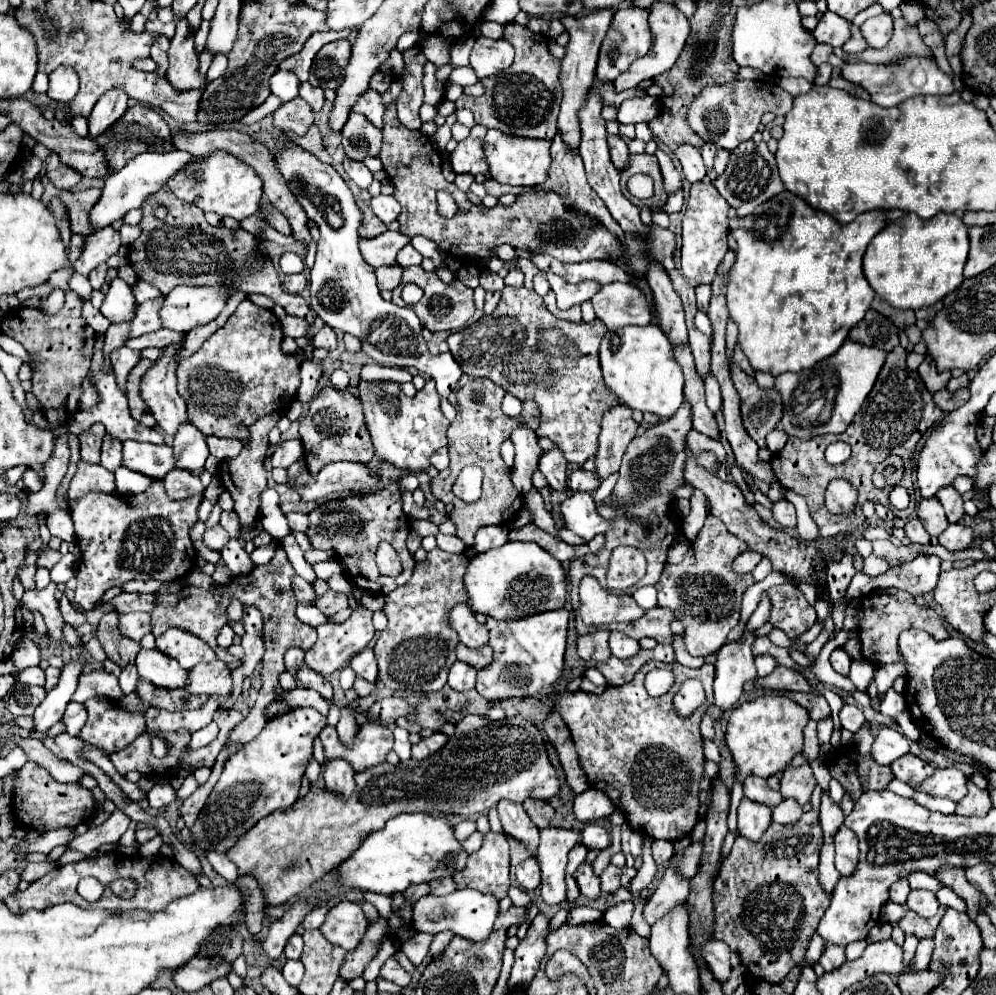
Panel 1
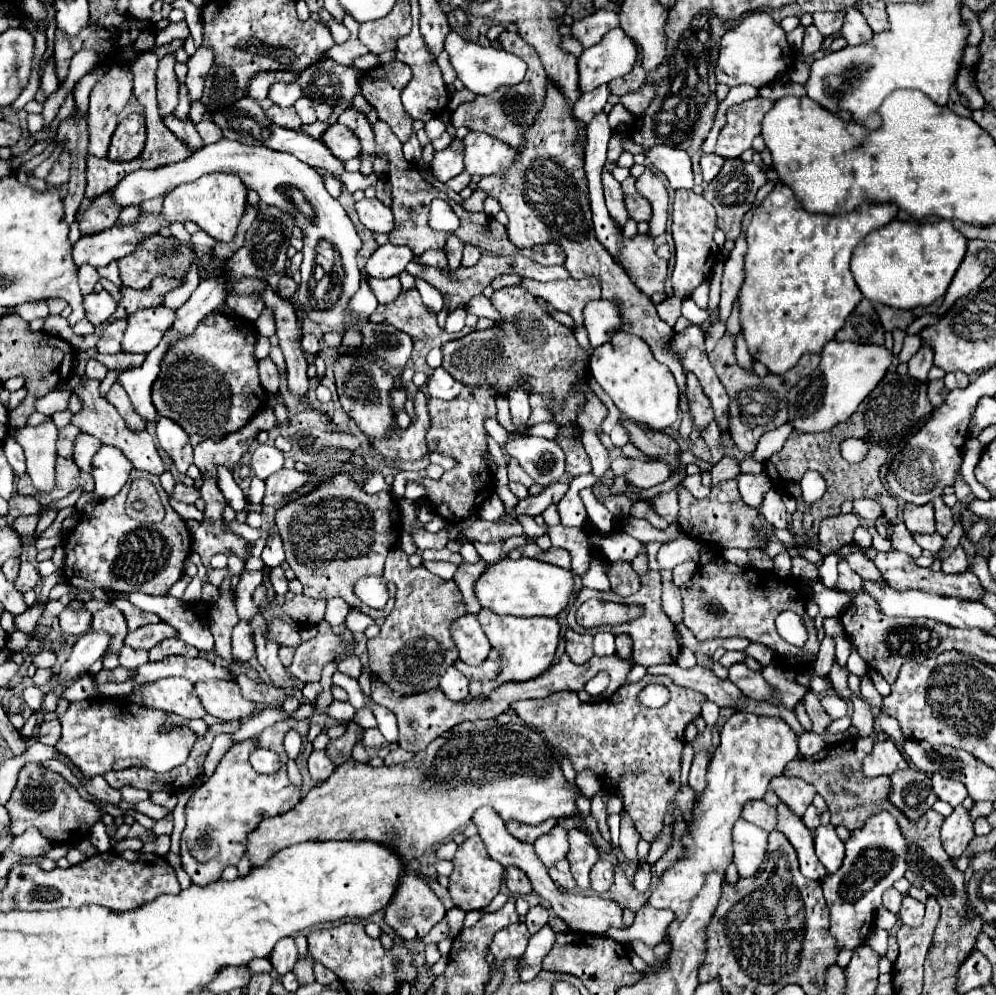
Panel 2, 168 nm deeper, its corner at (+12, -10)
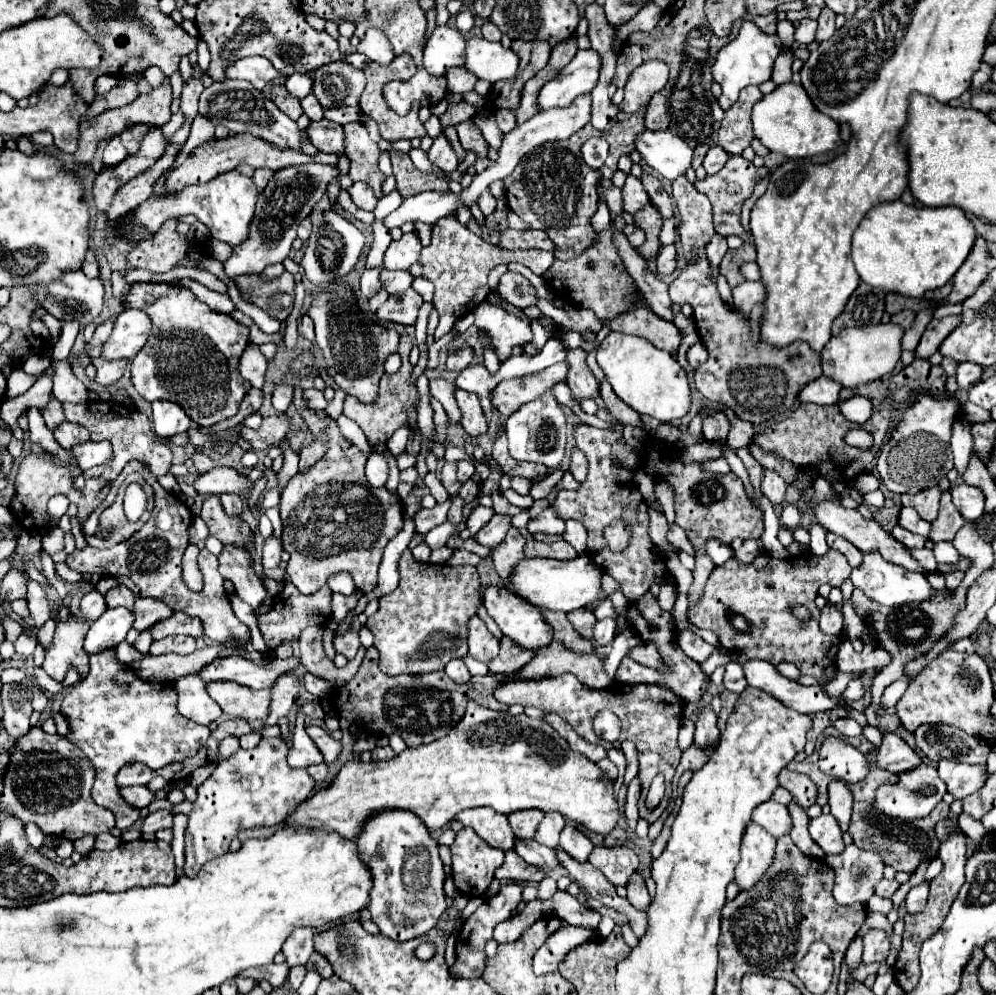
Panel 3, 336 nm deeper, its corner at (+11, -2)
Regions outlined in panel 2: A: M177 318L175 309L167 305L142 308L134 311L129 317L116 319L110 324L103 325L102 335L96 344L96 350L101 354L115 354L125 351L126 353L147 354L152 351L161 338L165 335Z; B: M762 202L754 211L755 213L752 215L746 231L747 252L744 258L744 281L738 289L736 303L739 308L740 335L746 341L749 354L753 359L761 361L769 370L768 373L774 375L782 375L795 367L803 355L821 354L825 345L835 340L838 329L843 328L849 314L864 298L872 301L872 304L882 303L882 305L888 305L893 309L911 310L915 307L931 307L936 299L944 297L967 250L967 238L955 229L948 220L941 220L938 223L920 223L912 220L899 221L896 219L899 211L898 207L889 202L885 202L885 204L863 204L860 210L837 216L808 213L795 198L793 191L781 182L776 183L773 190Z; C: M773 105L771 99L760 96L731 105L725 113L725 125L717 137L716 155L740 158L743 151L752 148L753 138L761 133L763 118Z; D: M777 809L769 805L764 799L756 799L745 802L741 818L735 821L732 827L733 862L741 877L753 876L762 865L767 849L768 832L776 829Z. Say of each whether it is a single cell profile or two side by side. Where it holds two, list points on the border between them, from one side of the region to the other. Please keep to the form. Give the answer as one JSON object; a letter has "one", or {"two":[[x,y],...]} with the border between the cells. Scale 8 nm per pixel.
{"A":{"two":[[126,318],[126,328],[121,342],[122,350]]},"B":{"two":[[895,218],[872,230],[850,256],[850,273],[864,297]]},"C":"one","D":{"two":[[741,818],[753,822],[767,832]]}}

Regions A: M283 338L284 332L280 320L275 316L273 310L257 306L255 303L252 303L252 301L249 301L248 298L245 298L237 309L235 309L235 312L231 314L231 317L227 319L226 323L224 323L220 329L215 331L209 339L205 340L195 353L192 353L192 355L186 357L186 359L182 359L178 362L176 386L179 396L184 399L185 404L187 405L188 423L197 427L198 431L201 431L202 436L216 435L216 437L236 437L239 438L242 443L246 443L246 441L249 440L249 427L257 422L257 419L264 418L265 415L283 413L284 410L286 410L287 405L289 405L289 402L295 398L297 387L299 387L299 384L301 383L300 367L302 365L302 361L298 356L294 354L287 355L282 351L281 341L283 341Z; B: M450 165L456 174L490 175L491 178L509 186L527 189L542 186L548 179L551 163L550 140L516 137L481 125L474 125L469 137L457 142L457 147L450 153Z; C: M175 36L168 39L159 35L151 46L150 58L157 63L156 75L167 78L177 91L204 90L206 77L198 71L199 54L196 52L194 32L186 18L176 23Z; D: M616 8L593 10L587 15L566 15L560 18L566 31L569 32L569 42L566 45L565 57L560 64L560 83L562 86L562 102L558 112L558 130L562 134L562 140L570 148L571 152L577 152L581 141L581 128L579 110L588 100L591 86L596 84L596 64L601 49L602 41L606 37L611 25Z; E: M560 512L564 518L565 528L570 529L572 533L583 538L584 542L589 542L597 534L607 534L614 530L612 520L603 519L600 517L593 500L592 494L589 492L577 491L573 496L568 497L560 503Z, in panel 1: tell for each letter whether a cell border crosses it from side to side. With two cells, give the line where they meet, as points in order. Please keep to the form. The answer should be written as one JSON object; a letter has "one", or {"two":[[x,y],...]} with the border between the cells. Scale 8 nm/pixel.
{"A":"one","B":{"two":[[488,128],[482,139],[482,151],[488,167],[487,174]]},"C":{"two":[[170,40],[167,52],[166,77]]},"D":"one","E":"one"}

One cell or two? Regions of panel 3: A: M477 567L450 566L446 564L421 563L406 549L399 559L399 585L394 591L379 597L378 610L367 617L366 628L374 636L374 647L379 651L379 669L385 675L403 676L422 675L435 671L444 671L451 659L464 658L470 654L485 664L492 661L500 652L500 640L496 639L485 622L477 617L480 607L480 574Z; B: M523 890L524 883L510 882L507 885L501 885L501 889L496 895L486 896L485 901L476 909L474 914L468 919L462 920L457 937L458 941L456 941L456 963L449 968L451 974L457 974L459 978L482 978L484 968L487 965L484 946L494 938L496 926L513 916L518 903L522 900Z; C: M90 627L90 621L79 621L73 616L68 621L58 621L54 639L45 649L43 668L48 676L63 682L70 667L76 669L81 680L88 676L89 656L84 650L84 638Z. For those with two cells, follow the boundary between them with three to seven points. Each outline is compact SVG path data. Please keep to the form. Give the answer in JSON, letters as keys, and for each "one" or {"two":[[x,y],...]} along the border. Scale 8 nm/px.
{"A":{"two":[[475,616],[468,621],[467,625],[466,641],[469,653]]},"B":"one","C":"one"}

